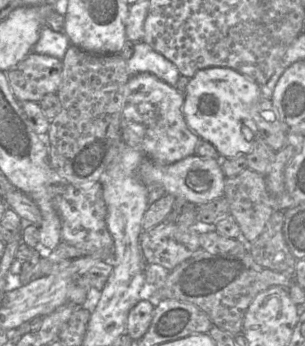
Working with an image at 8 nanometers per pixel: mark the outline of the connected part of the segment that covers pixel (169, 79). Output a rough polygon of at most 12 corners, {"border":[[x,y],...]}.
{"border":[[143,41],[126,63],[129,77],[150,73],[176,86],[173,63]]}

